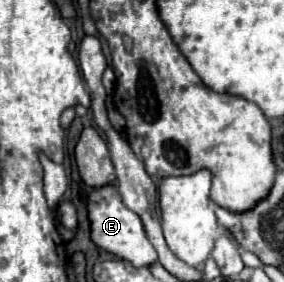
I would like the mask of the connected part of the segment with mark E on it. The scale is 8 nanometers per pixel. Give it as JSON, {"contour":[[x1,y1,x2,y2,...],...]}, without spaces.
{"contour":[[113,184,93,188,87,194,87,212,89,212,89,222,91,222,91,240,99,248,115,254,117,258,129,260,133,266,149,266,149,264,157,262,157,252,151,246,151,242,147,240,139,216,135,212,131,212,129,208,125,208,125,204,121,202,121,196]]}

